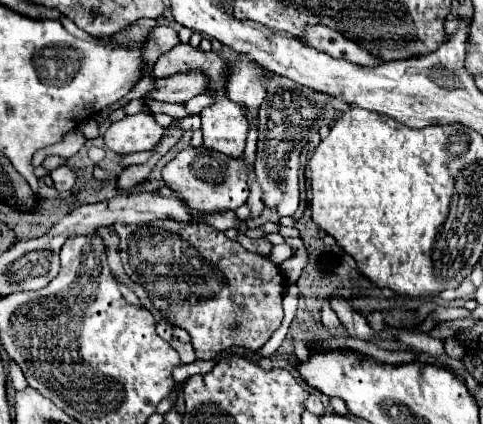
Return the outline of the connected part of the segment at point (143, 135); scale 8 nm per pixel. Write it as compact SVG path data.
M135 114L125 116L111 126L103 134L105 148L117 154L133 154L139 150L151 150L163 136L163 128L155 122L151 114Z

